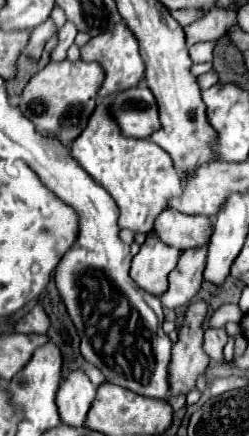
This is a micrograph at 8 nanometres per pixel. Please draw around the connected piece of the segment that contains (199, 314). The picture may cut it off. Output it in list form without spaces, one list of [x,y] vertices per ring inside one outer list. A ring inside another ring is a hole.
[[[197,301],[189,305],[185,313],[185,323],[179,331],[179,341],[173,345],[173,357],[169,363],[169,385],[173,395],[189,395],[199,375],[205,373],[209,365],[209,355],[203,349],[203,321],[207,305]]]

